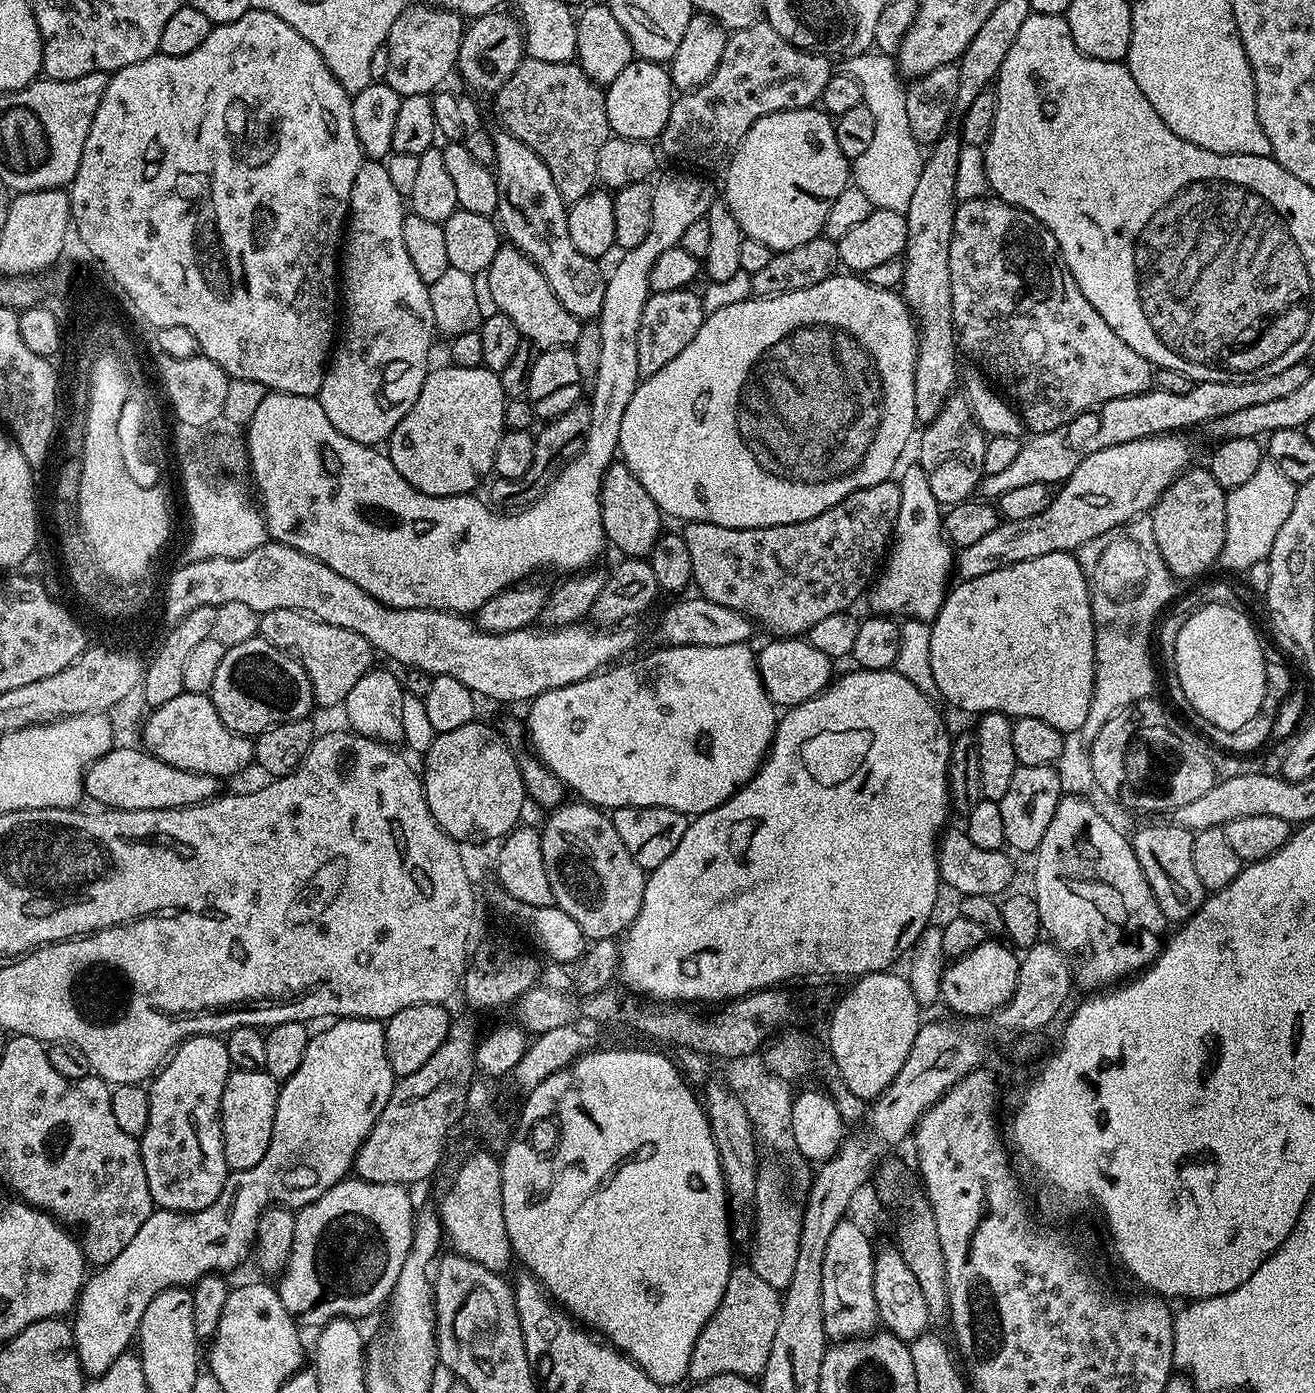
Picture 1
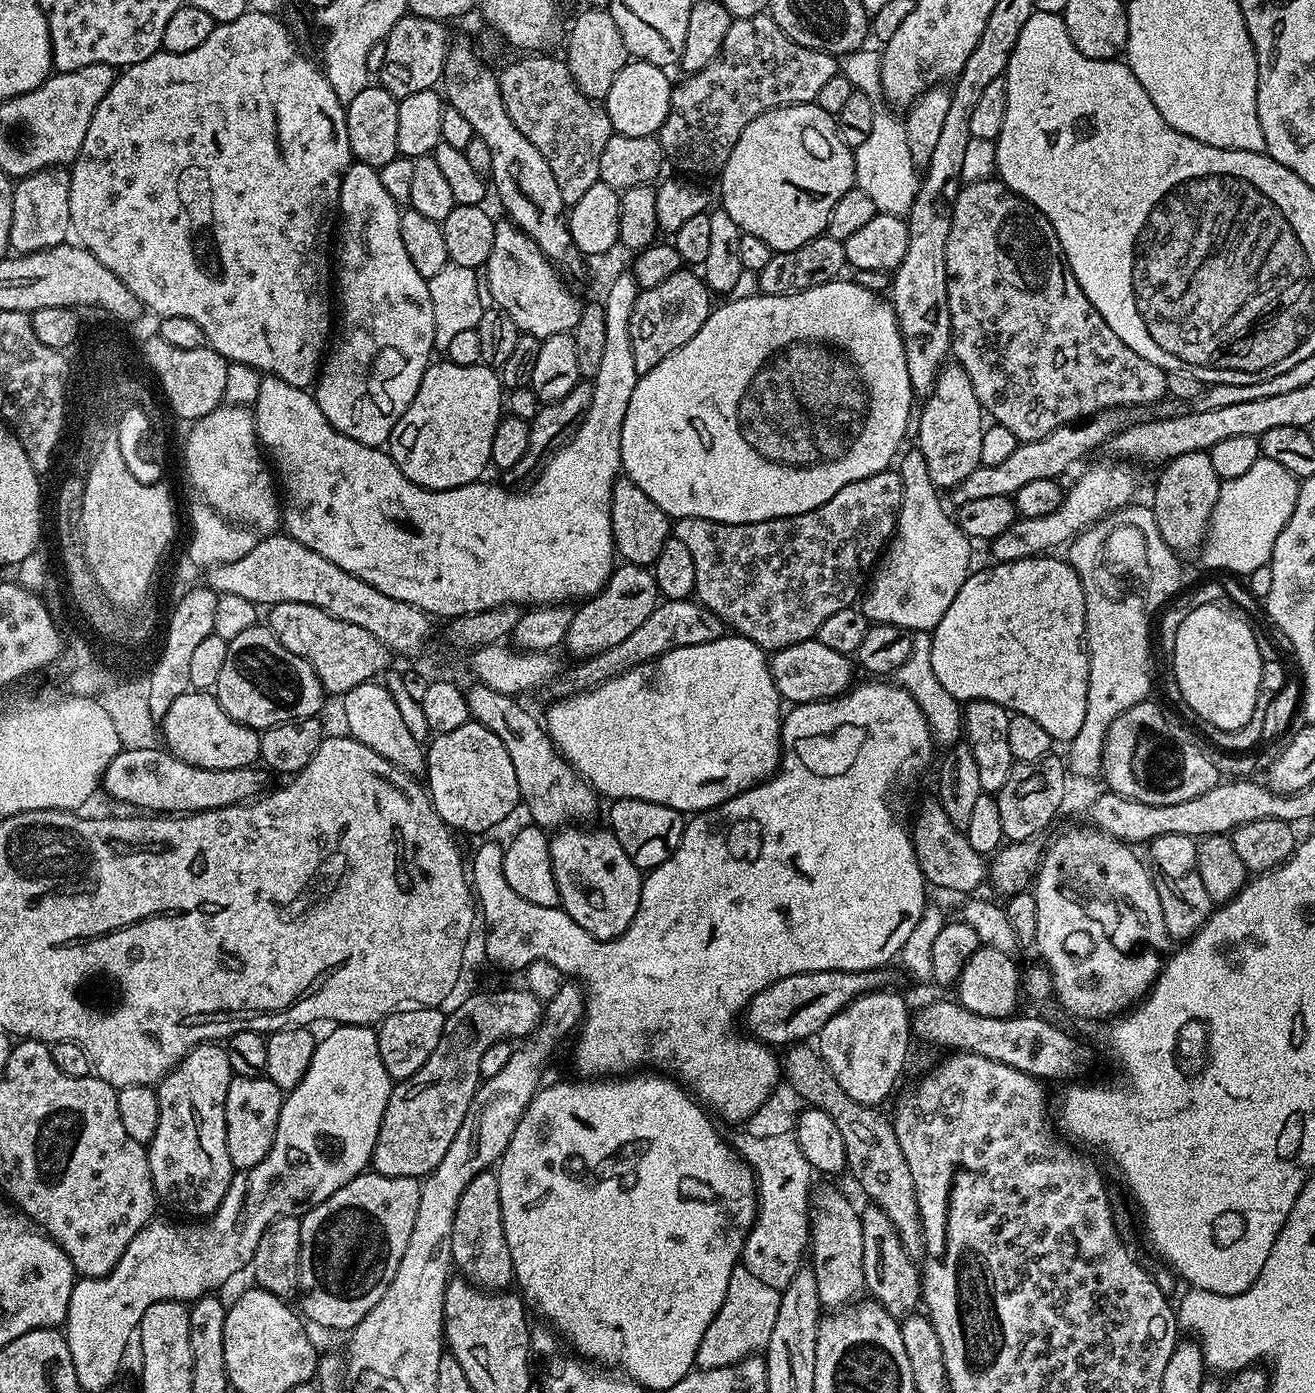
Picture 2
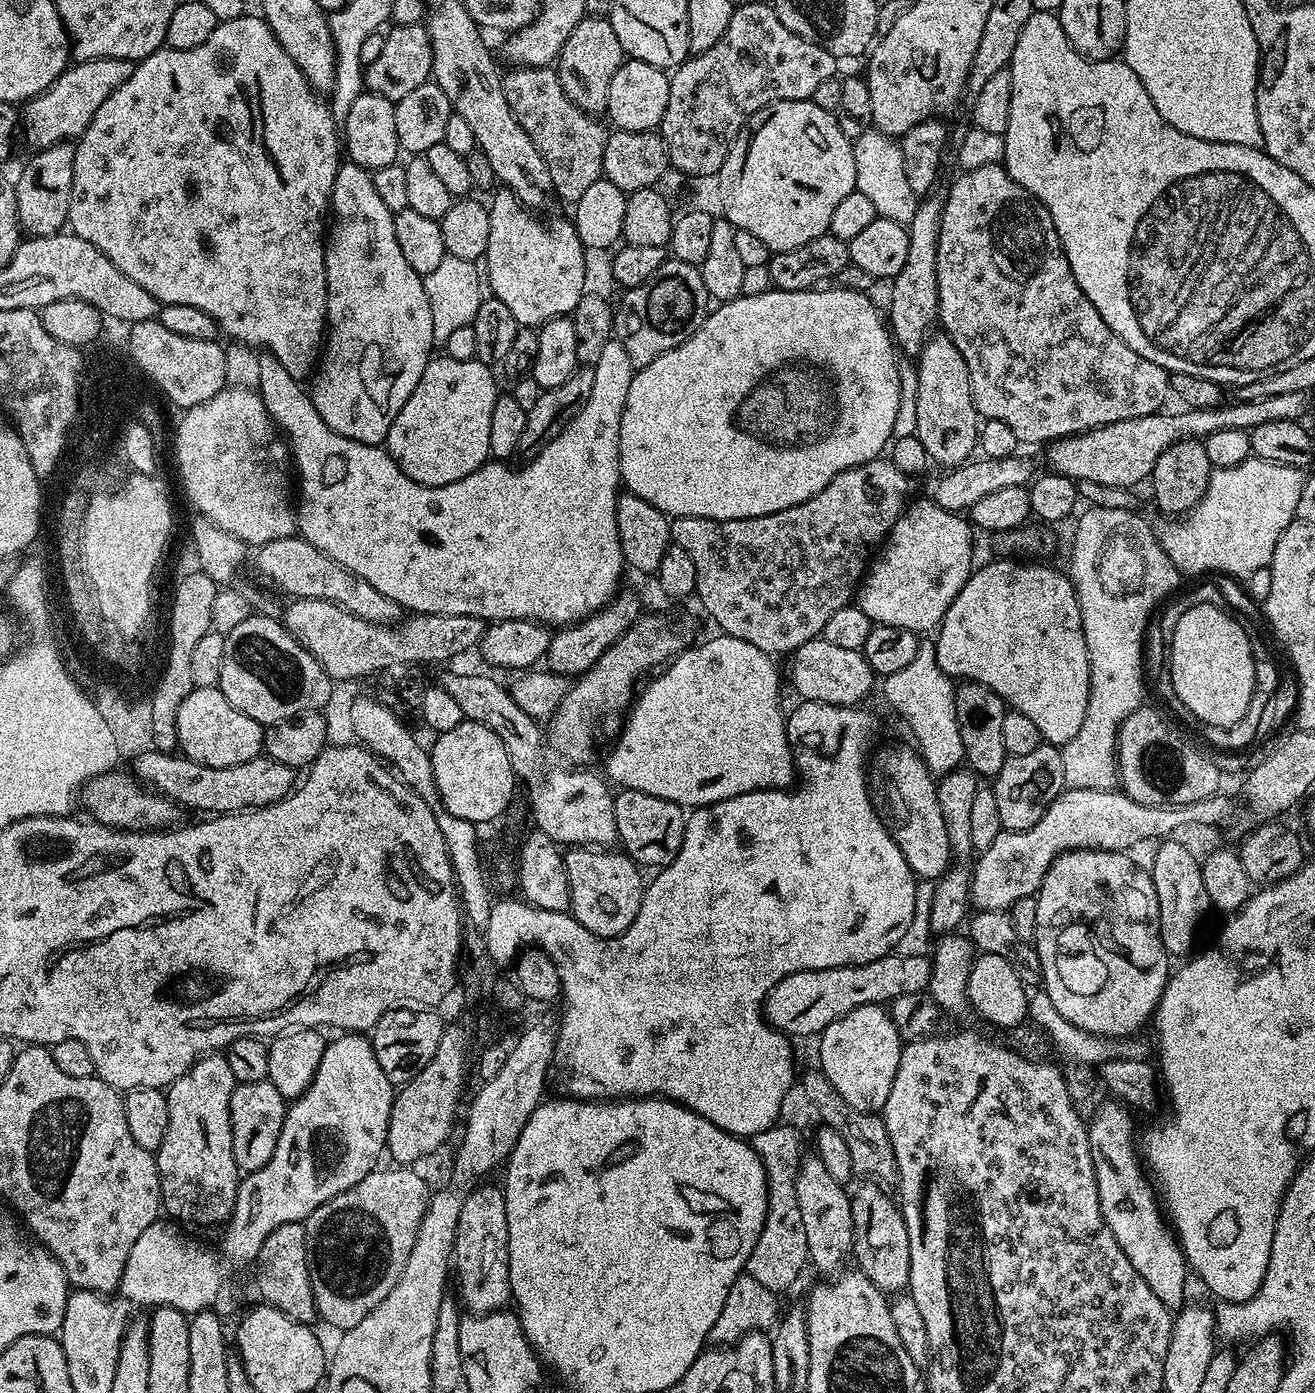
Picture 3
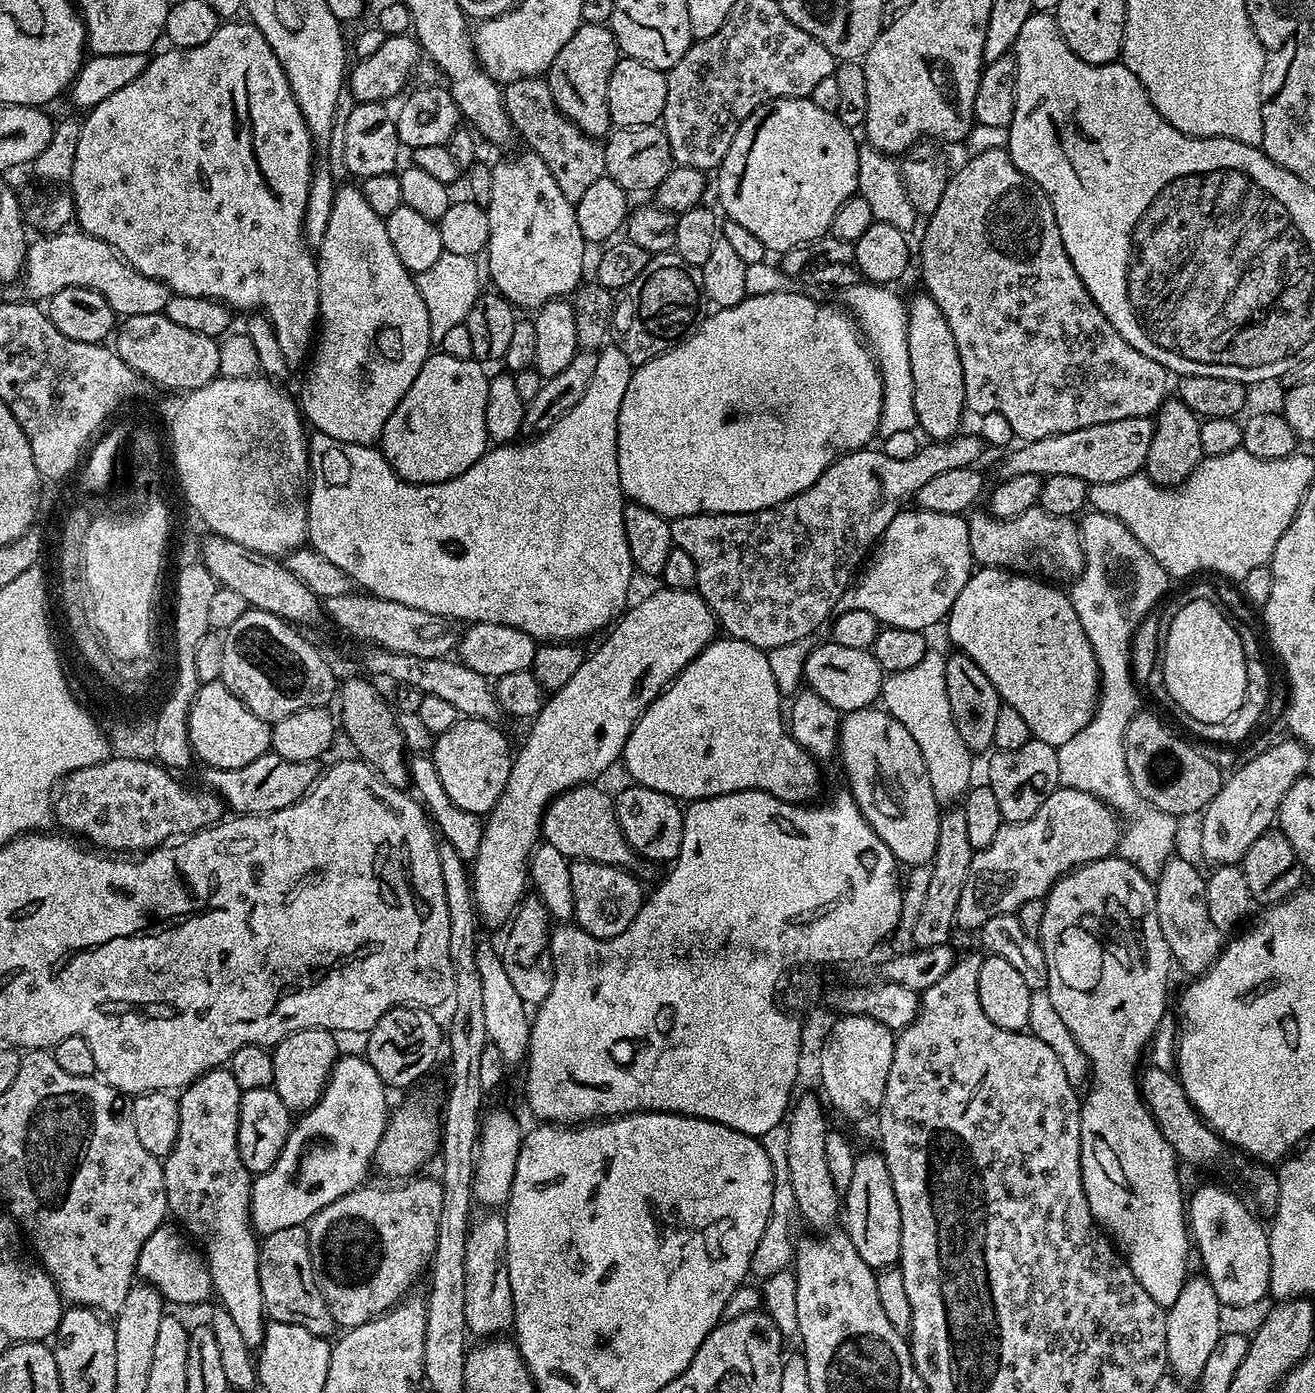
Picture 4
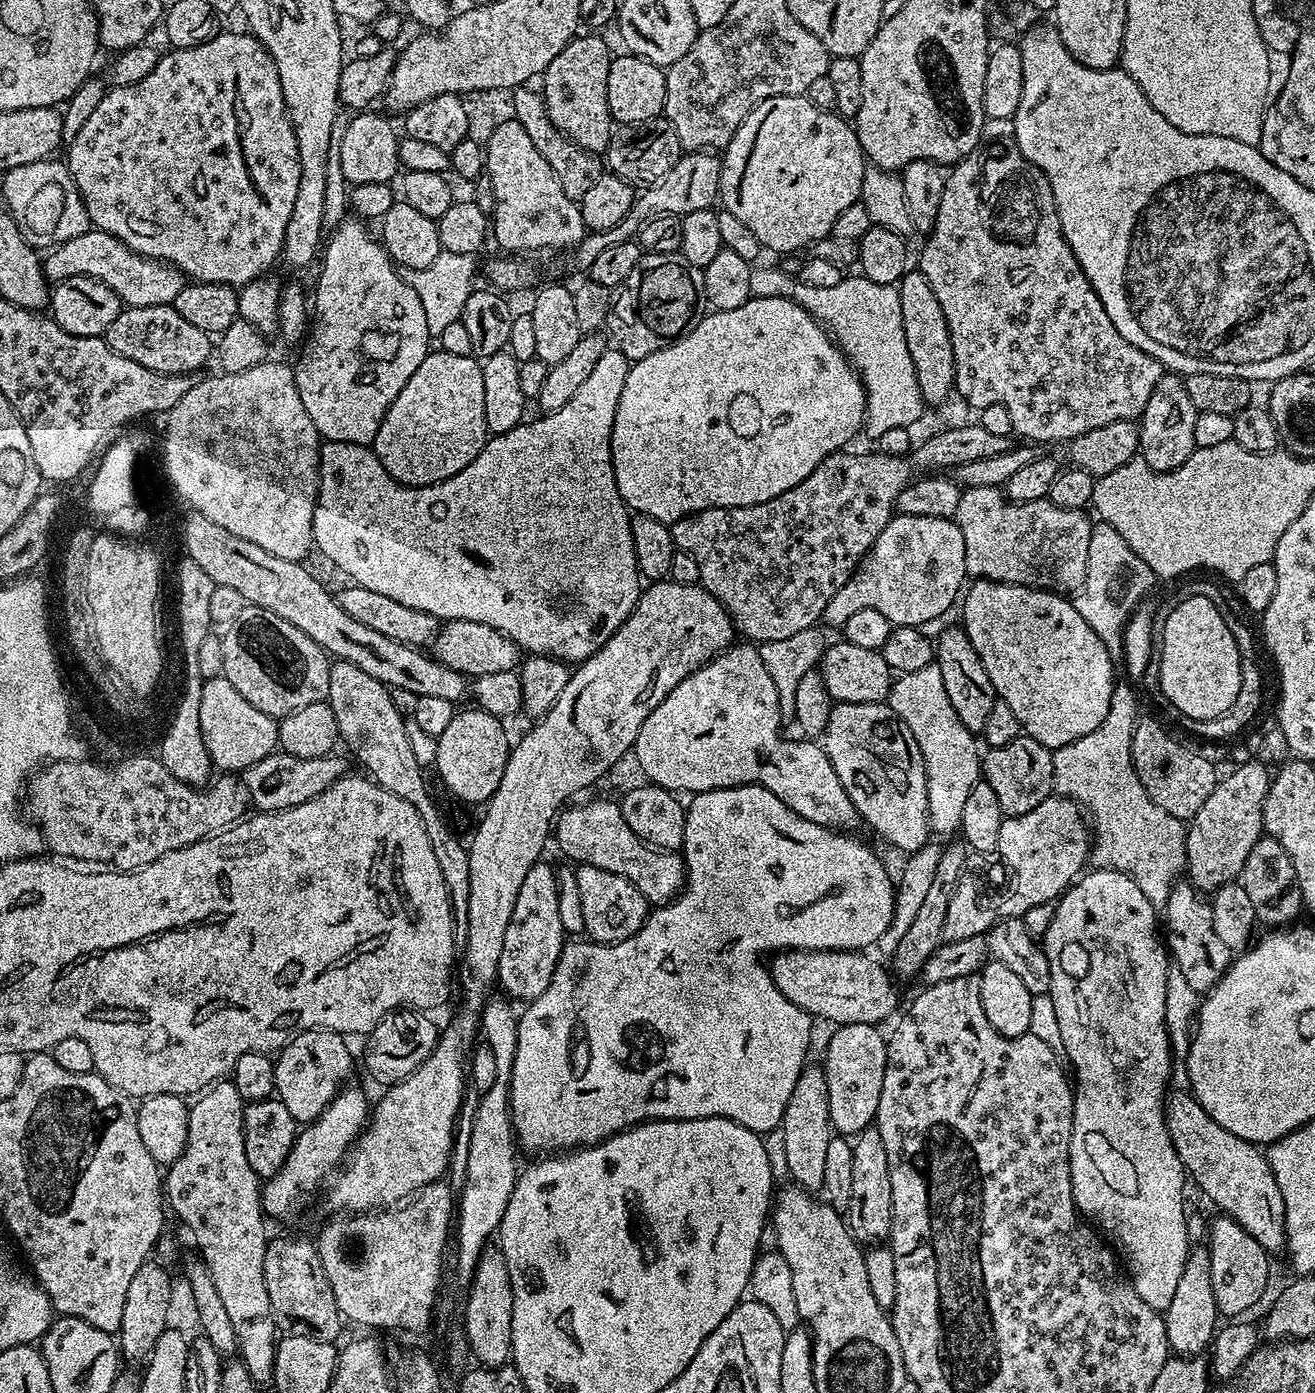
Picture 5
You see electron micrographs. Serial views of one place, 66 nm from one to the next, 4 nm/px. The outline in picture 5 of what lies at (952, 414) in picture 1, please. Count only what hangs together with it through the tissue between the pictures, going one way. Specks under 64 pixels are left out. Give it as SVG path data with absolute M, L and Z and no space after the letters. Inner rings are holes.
M912 268L904 273L897 285L903 329L906 335L906 346L914 362L915 373L918 374L918 390L922 394L925 405L940 404L949 395L953 395L956 375L954 374L953 347L949 342L949 327L946 316L938 298L931 290L930 284L919 269Z

